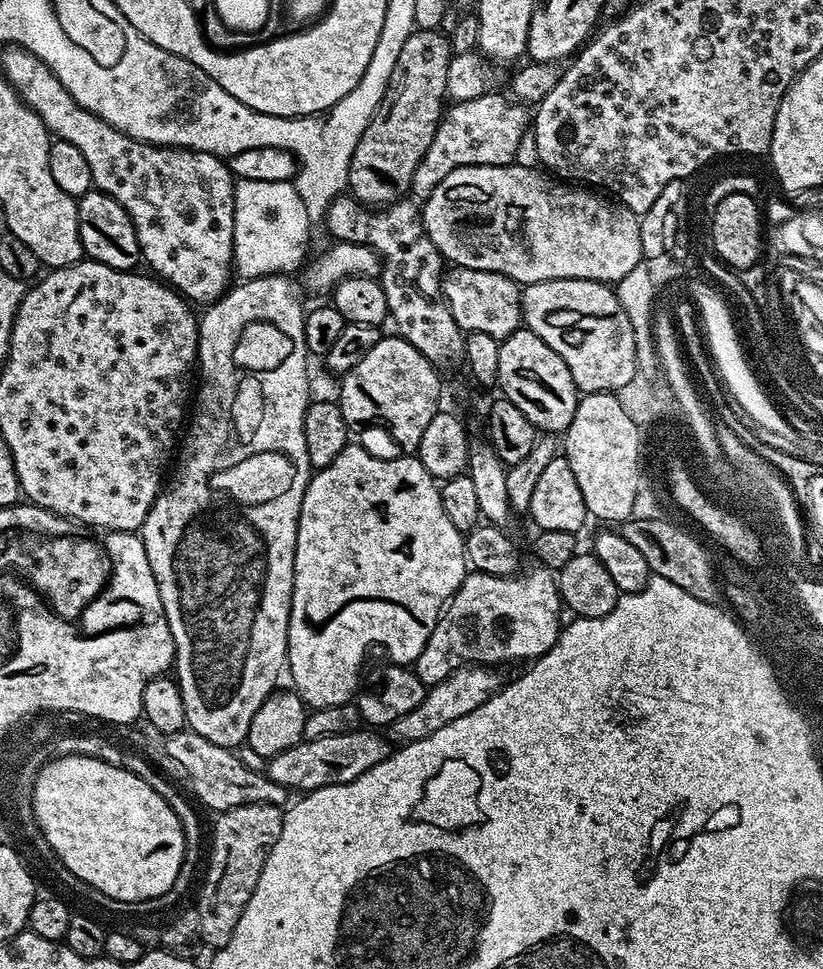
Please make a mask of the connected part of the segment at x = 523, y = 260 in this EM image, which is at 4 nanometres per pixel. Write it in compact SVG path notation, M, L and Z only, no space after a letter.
M515 162L502 166L462 166L438 182L434 194L423 201L422 215L430 242L438 246L449 265L490 270L521 286L547 280L593 280L612 286L642 263L637 213L587 187L561 182L539 167L523 168Z

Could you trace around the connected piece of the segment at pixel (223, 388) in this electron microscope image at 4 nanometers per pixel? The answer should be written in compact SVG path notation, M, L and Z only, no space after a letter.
M284 274L260 276L256 280L245 280L229 287L228 291L216 301L207 305L205 316L198 320L200 342L198 345L198 372L200 368L200 389L196 392L196 409L191 409L182 443L178 448L180 469L177 480L157 496L150 514L142 527L142 539L146 555L150 558L150 570L158 582L158 594L162 598L164 617L170 626L174 638L176 659L174 676L180 686L182 702L186 706L187 727L202 734L210 742L223 748L239 749L247 741L250 730L250 718L262 702L277 687L276 679L285 671L288 659L288 623L292 605L292 587L294 586L294 554L298 538L298 518L302 510L302 498L310 479L310 465L306 454L306 430L304 415L310 403L308 396L308 363L310 357L306 350L304 337L305 305L300 305L300 292L296 284Z

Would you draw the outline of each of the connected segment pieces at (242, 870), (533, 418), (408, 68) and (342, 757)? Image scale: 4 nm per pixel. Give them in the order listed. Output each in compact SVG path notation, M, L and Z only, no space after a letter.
M243 804L238 806L234 810L226 810L219 813L215 817L216 825L212 828L212 853L207 853L206 864L208 860L208 869L203 869L202 880L204 876L204 885L200 888L200 893L196 896L196 904L194 904L194 911L198 914L198 922L200 923L200 935L201 941L205 940L209 944L209 949L215 950L226 946L226 942L230 942L230 934L234 934L234 926L238 926L238 918L242 918L242 910L246 910L246 902L250 902L250 894L254 894L254 886L258 886L258 878L262 874L262 866L266 862L268 857L268 851L274 846L274 842L278 842L278 834L282 834L282 822L284 821L284 812L278 805L268 804Z
M521 326L517 332L510 334L505 340L500 341L500 353L498 354L498 388L501 388L503 399L514 402L530 422L544 434L563 434L567 432L570 422L574 418L574 410L578 403L578 389L574 378L570 378L570 370L566 362L538 334L534 334L527 326Z
M417 30L406 38L402 45L398 62L390 74L390 86L386 86L386 94L374 114L370 118L370 126L362 134L358 146L354 146L354 154L350 158L347 191L357 202L365 206L387 206L407 197L412 187L412 175L418 170L418 162L422 162L422 154L430 150L430 142L434 142L434 134L440 125L440 117L446 111L446 70L450 70L450 62L454 55L452 42L440 30Z
M357 730L350 734L334 734L334 738L303 739L299 744L290 746L290 750L282 750L282 754L271 757L267 761L266 773L278 785L296 794L354 782L354 778L366 774L366 770L378 766L378 762L389 756L389 741L380 736L383 735L376 730Z

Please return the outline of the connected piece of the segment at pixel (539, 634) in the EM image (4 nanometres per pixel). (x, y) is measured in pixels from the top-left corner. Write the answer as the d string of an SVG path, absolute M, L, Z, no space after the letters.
M525 567L514 576L491 576L475 570L465 575L458 590L441 612L440 621L434 626L422 654L418 654L416 659L414 671L424 685L442 682L451 672L465 666L501 666L512 664L515 660L536 662L556 645L557 638L562 634L560 591L556 588L555 575L549 569L535 567Z

